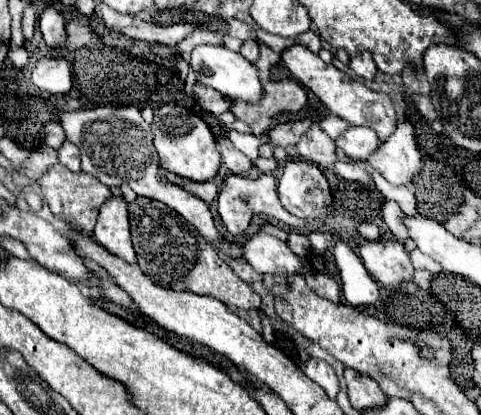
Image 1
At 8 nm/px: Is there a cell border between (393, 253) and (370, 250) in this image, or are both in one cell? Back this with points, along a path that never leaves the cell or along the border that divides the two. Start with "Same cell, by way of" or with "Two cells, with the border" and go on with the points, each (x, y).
Same cell, by way of (386, 257)

